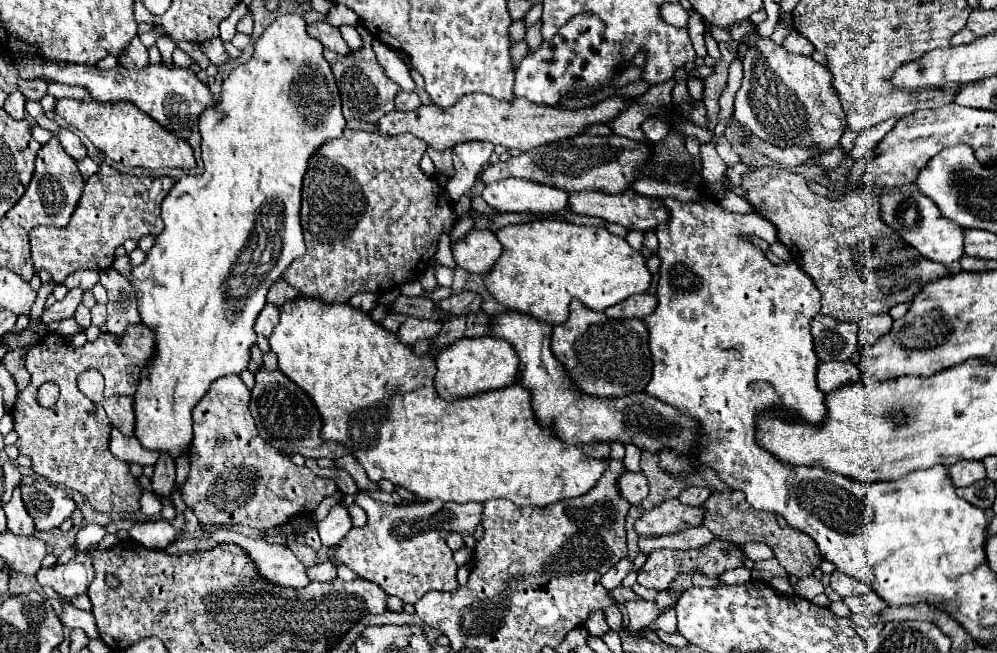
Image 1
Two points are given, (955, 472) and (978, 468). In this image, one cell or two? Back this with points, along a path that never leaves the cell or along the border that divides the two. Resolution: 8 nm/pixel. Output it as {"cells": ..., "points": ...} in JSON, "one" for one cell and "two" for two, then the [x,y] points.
{"cells":"one","points":[[966,466]]}

